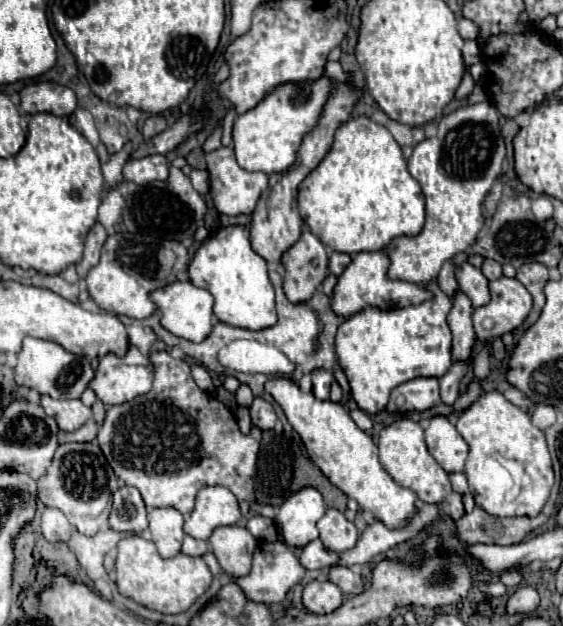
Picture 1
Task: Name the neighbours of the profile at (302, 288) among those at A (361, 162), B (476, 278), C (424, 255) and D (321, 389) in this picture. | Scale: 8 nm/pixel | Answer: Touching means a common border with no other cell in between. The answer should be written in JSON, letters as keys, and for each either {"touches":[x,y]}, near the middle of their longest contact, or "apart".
{"A":{"touches":[318,237]},"B":"apart","C":"apart","D":"apart"}

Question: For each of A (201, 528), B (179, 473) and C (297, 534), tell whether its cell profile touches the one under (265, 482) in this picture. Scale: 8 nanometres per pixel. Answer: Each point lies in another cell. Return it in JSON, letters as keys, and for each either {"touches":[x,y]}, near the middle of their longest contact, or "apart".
{"A":"apart","B":{"touches":[256,466]},"C":{"touches":[301,489]}}

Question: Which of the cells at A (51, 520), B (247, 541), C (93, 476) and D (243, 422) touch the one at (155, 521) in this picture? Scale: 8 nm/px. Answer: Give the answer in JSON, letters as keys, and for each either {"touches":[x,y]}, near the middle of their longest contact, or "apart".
{"A":"apart","B":"apart","C":"apart","D":"apart"}

